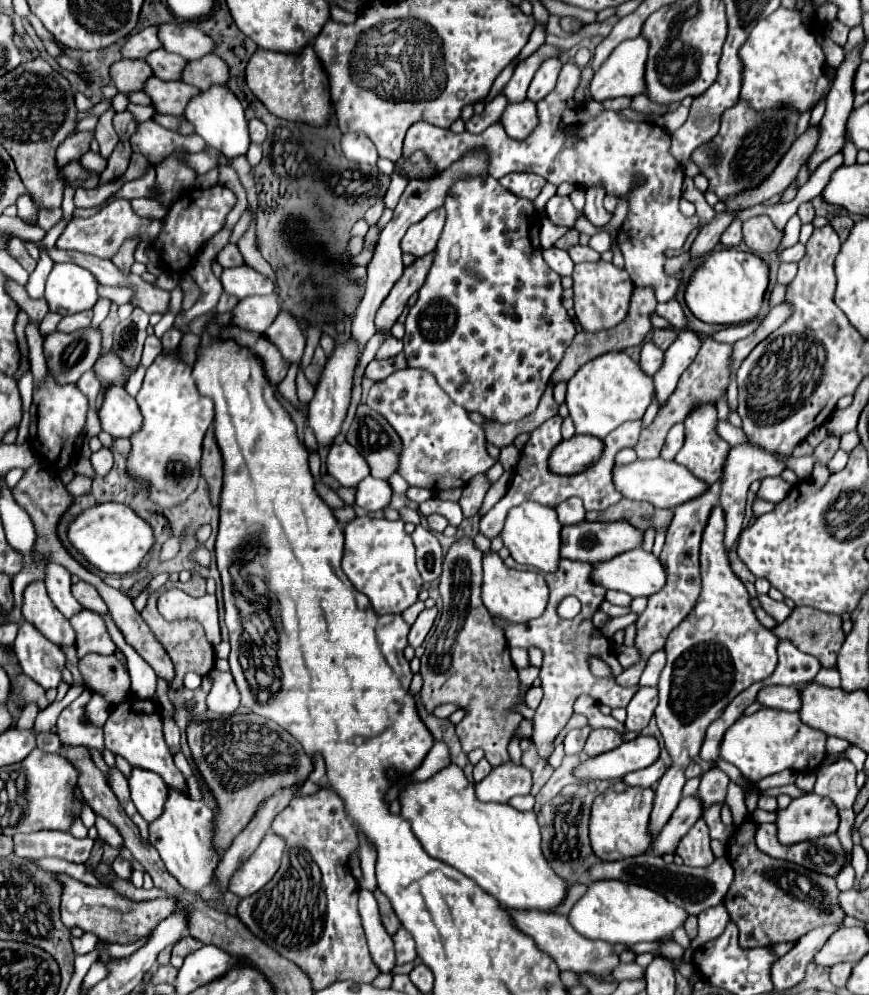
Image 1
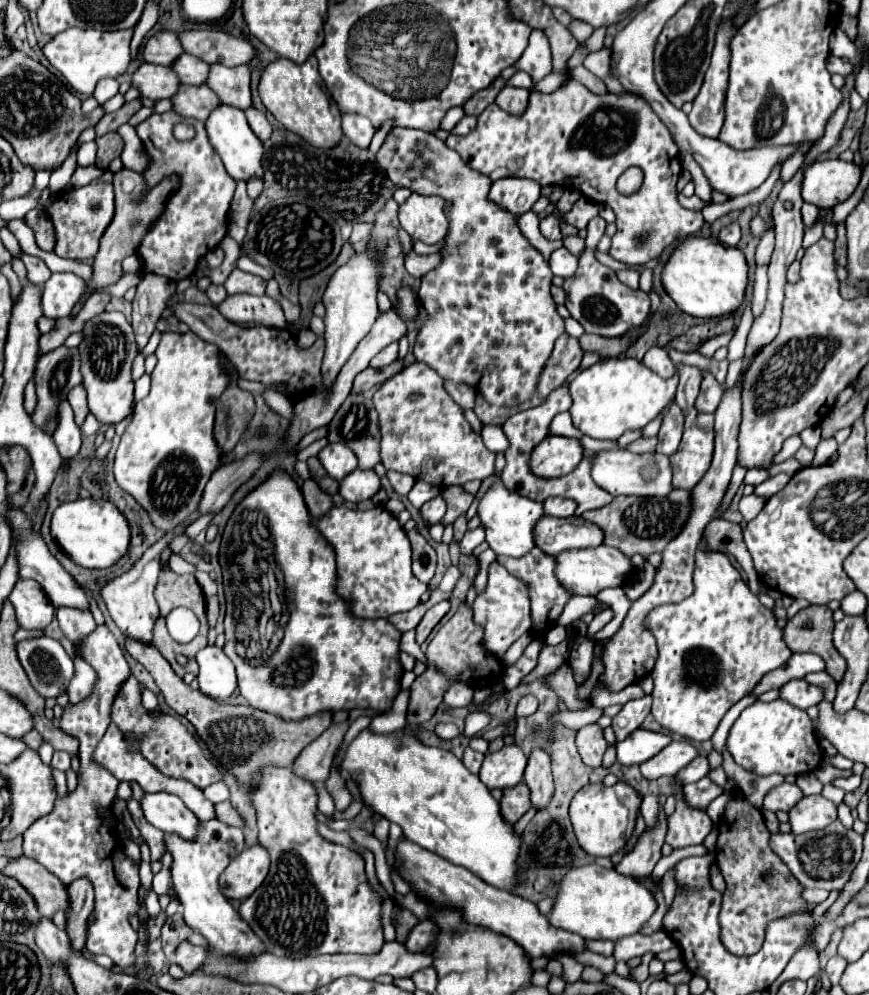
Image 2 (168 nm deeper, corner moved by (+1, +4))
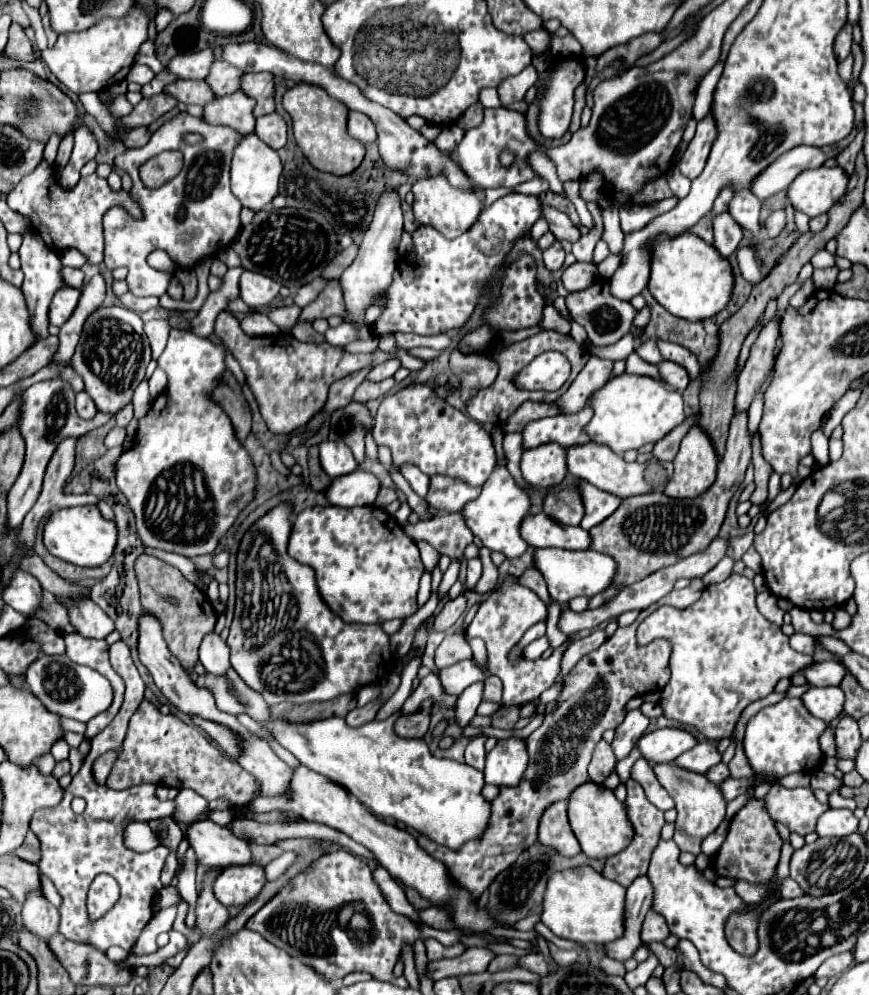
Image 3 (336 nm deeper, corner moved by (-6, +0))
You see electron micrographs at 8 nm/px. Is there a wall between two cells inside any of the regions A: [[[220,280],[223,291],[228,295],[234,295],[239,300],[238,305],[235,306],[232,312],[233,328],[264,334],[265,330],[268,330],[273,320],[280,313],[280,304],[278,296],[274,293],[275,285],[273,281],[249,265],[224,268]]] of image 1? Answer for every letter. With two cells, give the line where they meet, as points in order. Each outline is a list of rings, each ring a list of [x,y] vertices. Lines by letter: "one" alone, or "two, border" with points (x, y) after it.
A: two, border (273, 292), (264, 295), (249, 295), (239, 300)

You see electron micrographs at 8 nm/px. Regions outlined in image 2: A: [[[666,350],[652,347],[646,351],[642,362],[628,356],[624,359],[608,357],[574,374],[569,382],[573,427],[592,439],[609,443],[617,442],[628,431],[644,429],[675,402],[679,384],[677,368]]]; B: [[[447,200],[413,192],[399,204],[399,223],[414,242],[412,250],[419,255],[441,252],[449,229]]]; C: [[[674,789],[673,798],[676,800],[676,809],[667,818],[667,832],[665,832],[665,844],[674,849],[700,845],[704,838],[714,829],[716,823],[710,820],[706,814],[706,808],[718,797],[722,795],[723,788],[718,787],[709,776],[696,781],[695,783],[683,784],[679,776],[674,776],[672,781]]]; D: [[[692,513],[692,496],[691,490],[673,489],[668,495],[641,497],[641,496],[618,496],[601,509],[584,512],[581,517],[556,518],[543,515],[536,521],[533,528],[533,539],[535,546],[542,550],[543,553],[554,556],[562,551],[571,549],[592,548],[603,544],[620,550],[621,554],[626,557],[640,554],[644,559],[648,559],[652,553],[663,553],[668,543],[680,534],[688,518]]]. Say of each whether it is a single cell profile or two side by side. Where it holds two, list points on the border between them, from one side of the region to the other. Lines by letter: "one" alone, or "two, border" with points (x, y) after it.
A: two, border (641, 362), (663, 378), (670, 378), (675, 372)
B: two, border (444, 238), (442, 237), (431, 244), (421, 240), (414, 242)
C: two, border (684, 785), (682, 787), (684, 799), (692, 806), (704, 810)
D: two, border (581, 518), (593, 522), (600, 529), (603, 539), (602, 543)

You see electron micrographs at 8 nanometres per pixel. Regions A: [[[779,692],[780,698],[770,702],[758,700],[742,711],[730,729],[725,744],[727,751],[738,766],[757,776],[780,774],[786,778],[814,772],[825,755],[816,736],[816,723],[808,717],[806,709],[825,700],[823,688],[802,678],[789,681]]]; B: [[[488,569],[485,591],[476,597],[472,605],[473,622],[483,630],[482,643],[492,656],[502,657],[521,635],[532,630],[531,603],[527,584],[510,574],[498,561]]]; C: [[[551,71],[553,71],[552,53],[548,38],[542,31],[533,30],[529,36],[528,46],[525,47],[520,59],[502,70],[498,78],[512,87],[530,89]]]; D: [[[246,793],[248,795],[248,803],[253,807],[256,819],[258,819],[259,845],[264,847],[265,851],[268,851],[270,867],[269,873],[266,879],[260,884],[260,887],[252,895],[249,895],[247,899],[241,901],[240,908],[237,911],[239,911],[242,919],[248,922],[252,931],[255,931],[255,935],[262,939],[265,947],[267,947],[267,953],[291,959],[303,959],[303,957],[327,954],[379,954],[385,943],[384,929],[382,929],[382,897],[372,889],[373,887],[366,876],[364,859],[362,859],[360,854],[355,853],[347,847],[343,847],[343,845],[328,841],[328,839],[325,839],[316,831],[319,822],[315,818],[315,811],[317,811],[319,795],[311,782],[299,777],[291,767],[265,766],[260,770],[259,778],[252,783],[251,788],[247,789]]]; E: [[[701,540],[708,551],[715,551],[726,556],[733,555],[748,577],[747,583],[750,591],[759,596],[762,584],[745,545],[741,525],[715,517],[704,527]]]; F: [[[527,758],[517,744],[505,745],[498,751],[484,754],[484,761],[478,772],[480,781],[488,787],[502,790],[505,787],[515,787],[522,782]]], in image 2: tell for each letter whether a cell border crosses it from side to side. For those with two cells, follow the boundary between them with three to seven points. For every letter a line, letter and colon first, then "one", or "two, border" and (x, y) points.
A: two, border (780, 698), (793, 704), (805, 710)
B: one
C: two, border (506, 83), (518, 70), (523, 70), (534, 83)
D: one
E: one
F: one

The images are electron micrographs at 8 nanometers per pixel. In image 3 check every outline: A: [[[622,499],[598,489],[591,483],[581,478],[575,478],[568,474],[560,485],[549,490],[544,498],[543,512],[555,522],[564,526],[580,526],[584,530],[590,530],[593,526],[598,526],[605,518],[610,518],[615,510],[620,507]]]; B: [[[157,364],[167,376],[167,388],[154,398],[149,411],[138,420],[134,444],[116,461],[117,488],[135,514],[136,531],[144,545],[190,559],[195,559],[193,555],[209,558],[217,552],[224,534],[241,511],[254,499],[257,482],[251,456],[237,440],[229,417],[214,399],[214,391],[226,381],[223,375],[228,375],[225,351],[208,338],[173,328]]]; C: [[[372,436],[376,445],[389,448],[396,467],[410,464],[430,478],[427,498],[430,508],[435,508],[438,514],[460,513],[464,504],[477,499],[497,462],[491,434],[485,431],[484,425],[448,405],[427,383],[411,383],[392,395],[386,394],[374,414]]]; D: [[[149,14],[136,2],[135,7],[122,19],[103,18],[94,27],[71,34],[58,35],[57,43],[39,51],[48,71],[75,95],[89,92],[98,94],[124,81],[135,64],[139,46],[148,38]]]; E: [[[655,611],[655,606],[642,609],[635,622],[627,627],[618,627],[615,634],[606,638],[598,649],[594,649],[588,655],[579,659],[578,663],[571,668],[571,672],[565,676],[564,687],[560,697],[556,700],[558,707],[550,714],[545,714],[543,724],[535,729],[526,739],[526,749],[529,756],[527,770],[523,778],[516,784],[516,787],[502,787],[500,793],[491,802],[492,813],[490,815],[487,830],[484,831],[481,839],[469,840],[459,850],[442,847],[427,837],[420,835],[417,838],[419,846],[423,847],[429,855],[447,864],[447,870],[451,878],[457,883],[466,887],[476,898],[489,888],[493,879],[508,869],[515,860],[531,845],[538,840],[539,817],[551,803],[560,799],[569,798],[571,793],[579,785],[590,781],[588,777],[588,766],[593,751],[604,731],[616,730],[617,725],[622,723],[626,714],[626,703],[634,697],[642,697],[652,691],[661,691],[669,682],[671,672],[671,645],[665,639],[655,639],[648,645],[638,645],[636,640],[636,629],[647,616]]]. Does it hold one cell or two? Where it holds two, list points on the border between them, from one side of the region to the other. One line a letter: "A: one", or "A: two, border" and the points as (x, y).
A: two, border (551, 490), (573, 487), (577, 491), (583, 508), (580, 525)
B: one
C: two, border (430, 478), (433, 475), (441, 474), (461, 479), (471, 486), (481, 487)
D: one
E: one

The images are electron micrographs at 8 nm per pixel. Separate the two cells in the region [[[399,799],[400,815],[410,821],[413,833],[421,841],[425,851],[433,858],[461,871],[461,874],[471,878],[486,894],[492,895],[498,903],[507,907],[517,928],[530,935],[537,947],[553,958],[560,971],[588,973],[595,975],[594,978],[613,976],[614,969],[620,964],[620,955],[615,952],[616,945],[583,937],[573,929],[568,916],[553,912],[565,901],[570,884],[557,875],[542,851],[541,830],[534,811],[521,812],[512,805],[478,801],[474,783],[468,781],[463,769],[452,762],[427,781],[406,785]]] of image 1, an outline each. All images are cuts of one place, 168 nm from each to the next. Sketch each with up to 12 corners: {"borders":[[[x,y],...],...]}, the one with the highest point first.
{"borders":[[[452,762],[400,815],[433,858],[508,910],[552,913],[570,884],[534,811],[478,801]],[[510,910],[560,971],[613,976],[615,944],[583,937],[568,916]]]}

